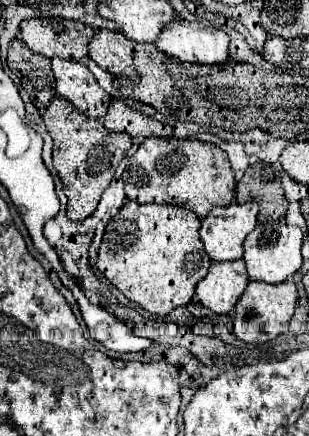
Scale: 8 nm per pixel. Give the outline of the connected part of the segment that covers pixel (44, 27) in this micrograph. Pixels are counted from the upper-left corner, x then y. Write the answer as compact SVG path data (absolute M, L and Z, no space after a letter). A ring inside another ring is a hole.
M24 19L20 23L22 41L44 57L60 57L68 61L80 61L88 55L88 43L94 37L94 29L72 19Z

